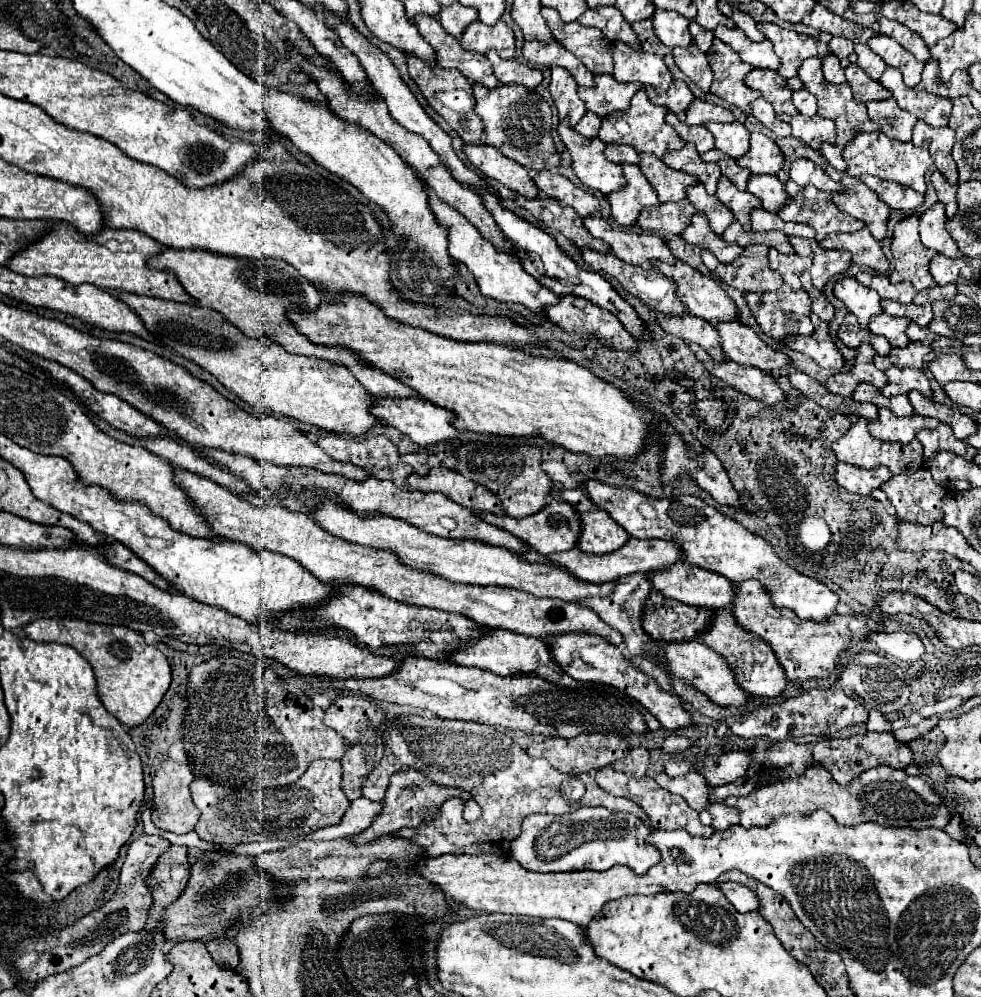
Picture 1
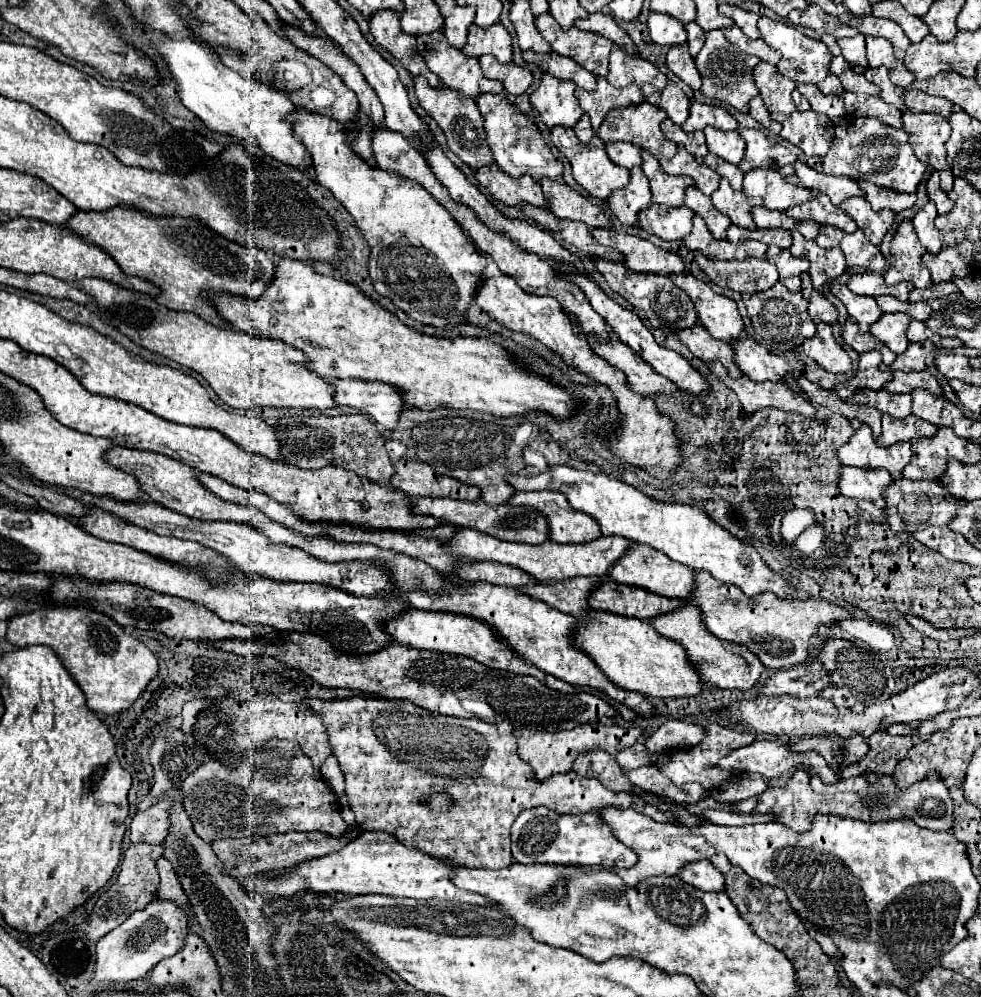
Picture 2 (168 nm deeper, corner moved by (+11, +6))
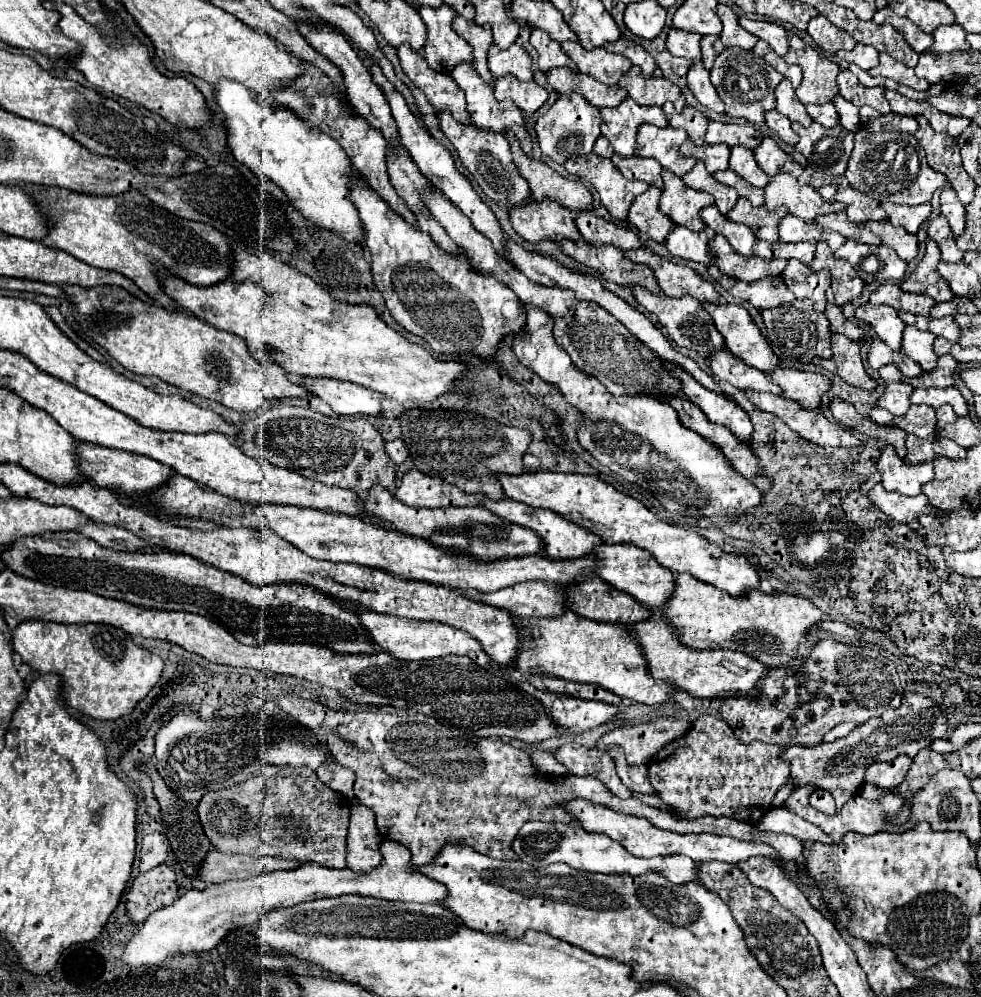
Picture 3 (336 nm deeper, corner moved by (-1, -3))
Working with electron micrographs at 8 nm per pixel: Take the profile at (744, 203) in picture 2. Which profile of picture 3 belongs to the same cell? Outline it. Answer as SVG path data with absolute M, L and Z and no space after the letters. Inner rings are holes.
M739 199L737 205L731 209L731 213L727 215L727 219L747 225L757 235L757 239L779 241L777 227L785 215L787 215L787 209L769 211L765 207L753 207L747 199Z

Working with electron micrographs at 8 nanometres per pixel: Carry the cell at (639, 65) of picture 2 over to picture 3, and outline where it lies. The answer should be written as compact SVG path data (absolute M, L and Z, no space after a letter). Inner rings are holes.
M631 67L621 79L619 87L623 87L629 97L639 105L657 105L663 107L667 101L671 101L677 109L677 113L685 107L685 97L677 85L673 85L665 77L651 77L645 79L637 67Z

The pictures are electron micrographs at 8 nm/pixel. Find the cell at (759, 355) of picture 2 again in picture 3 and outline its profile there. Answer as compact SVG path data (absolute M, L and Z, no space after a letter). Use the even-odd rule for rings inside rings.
M777 367L771 381L783 389L783 397L797 401L803 409L817 409L821 397L831 389L831 379L821 373Z

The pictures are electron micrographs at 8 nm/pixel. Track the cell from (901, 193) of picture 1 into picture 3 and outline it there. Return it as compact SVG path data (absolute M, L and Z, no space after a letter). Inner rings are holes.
M885 203L881 205L887 215L889 215L889 221L895 225L895 227L903 227L907 233L915 235L921 227L923 221L929 219L929 213L931 213L931 205L925 203L925 205L917 205L917 207L905 207L905 205L893 205L893 203Z

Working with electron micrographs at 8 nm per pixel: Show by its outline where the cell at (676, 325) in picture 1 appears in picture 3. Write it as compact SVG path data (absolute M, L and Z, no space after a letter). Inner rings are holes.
M721 349L709 355L709 365L717 379L727 381L741 391L753 389L753 391L771 391L771 393L781 395L781 389L773 385L769 375L761 373L759 369L747 367L741 359L731 355L727 349Z

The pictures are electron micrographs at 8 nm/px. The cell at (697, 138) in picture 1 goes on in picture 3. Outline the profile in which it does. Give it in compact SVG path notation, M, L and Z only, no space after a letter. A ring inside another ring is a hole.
M685 141L681 145L681 153L687 155L687 157L695 157L695 159L701 159L707 167L709 173L715 173L715 171L723 171L729 167L729 155L731 155L731 149L727 145L701 145L697 147L693 141Z

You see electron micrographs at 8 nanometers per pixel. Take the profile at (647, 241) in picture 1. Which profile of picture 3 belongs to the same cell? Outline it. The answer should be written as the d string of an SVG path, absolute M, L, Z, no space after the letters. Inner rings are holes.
M649 249L625 251L625 255L633 263L641 263L641 265L651 267L655 271L655 277L657 277L661 291L667 297L693 295L701 303L715 303L715 305L719 303L719 293L715 291L715 287L709 281L705 281L703 277L699 277L691 267L671 263L669 259L659 257Z

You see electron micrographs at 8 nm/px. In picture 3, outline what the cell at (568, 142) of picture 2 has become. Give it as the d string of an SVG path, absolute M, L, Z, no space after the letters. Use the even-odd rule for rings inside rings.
M595 153L577 157L577 159L569 159L565 165L565 171L591 183L597 189L601 203L619 221L627 219L629 207L635 201L635 197L649 189L645 181L627 181L615 169L611 159L597 157Z

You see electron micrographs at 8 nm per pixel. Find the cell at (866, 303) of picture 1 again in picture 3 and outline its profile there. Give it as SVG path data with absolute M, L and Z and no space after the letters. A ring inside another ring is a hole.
M863 305L855 311L855 317L869 323L877 337L883 339L891 349L899 351L901 349L901 335L905 329L905 323L899 319L897 309L889 305Z

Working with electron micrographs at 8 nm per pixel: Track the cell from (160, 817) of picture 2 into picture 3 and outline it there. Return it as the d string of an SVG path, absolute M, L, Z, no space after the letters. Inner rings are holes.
M149 833L143 837L143 847L141 847L141 865L139 873L147 873L149 869L165 863L167 855L167 845L163 843L161 833Z

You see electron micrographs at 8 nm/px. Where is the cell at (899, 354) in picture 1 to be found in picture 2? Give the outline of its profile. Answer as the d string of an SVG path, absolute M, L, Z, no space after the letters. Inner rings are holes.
M931 340L925 342L917 342L917 344L909 344L909 348L903 354L897 354L895 362L889 366L891 370L925 370L925 358L927 354L935 348L935 344Z

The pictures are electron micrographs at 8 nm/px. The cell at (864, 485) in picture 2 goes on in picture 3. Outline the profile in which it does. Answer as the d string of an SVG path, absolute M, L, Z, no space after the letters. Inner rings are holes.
M877 483L871 491L869 491L869 499L873 501L875 507L879 507L885 515L891 515L895 521L905 523L905 525L913 525L919 521L921 515L933 515L939 521L945 521L947 513L933 509L927 501L925 495L917 495L917 497L905 497L899 493L889 493L883 489L881 483Z

